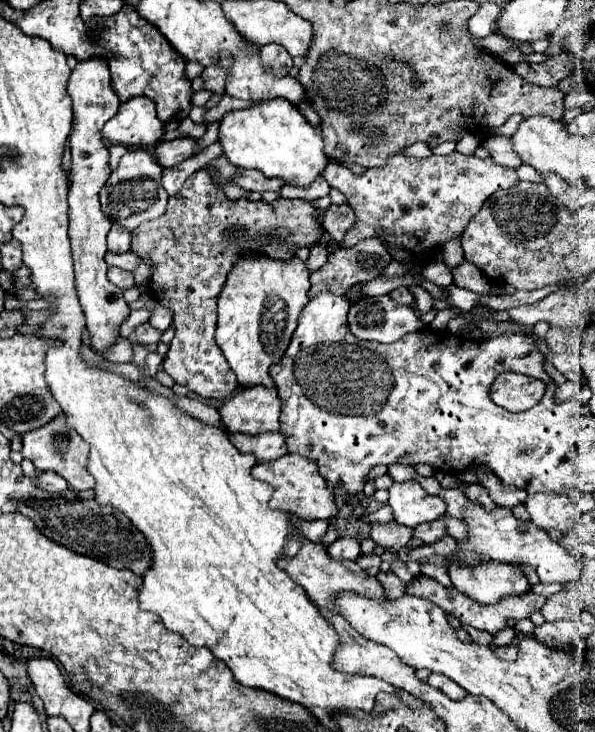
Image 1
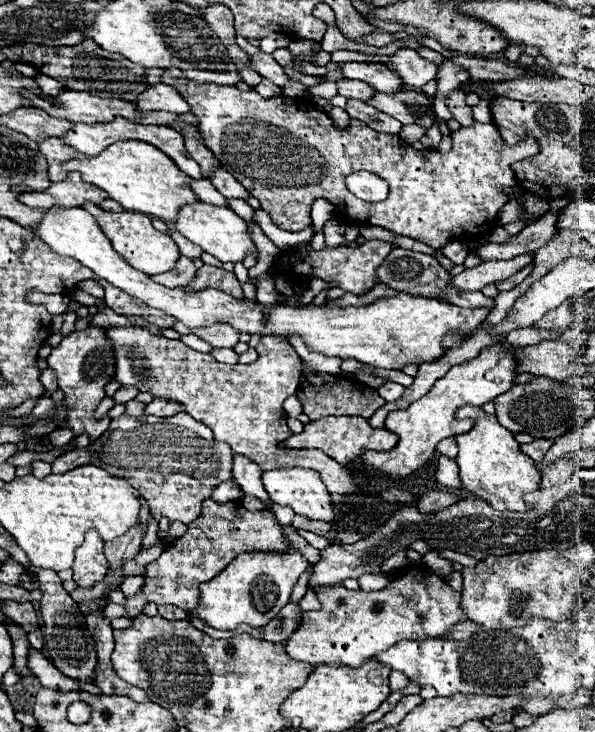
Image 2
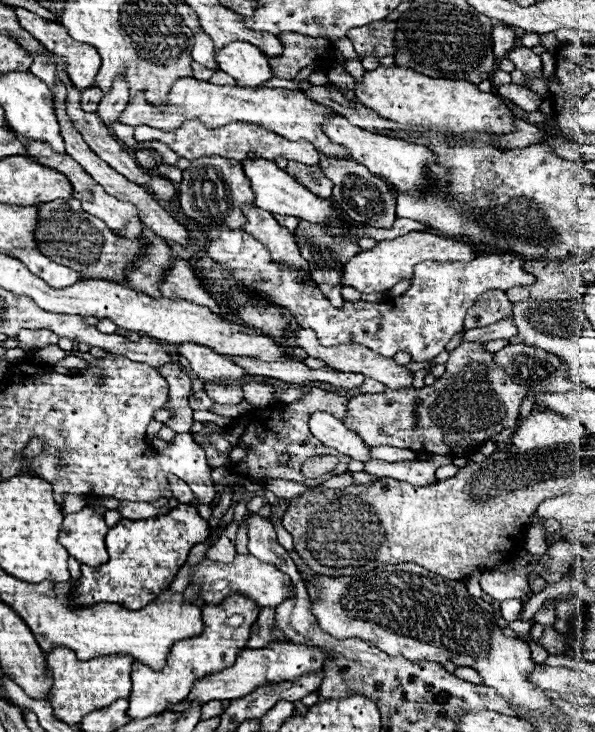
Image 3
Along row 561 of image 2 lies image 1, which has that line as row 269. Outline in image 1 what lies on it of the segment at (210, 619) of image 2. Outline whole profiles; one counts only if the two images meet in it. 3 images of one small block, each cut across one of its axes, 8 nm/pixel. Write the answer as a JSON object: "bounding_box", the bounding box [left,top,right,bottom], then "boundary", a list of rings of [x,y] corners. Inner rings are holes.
{"bounding_box":[216,258,310,388],"boundary":[[[240,258],[228,274],[226,286],[218,296],[216,342],[222,348],[238,386],[274,388],[270,368],[284,356],[300,310],[308,304],[310,272],[300,258],[290,262],[270,258]]]}

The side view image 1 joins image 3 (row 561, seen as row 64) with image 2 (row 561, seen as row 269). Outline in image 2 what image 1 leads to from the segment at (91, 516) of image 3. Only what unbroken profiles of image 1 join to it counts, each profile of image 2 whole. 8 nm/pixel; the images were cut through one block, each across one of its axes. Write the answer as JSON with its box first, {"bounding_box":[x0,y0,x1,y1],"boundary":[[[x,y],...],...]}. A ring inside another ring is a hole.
{"bounding_box":[74,530,108,588],"boundary":[[[88,530],[84,544],[76,550],[74,560],[74,582],[82,588],[90,588],[94,582],[102,580],[108,572],[108,562],[102,552],[102,538],[96,530]]]}

